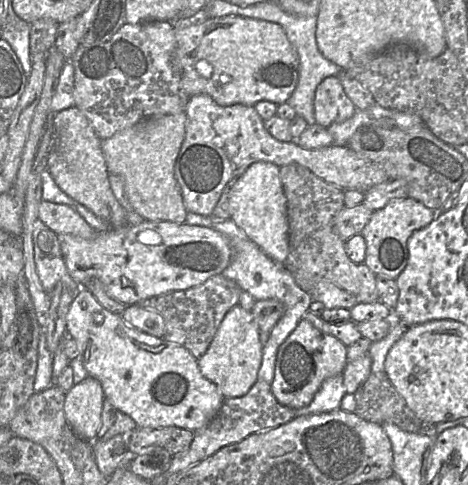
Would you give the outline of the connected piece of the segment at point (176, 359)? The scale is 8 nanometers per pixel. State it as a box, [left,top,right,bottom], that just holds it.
[66,287,224,432]

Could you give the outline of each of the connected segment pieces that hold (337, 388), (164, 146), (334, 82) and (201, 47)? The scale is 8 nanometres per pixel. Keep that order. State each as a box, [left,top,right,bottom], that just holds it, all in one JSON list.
[[295,374,345,417],[101,113,188,224],[313,76,356,128],[172,15,298,106]]

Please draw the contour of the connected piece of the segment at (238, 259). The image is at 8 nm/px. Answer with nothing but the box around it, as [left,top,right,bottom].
[212,220,313,385]

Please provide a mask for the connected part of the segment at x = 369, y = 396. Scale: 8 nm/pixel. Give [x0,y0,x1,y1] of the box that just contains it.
[353,372,436,439]

